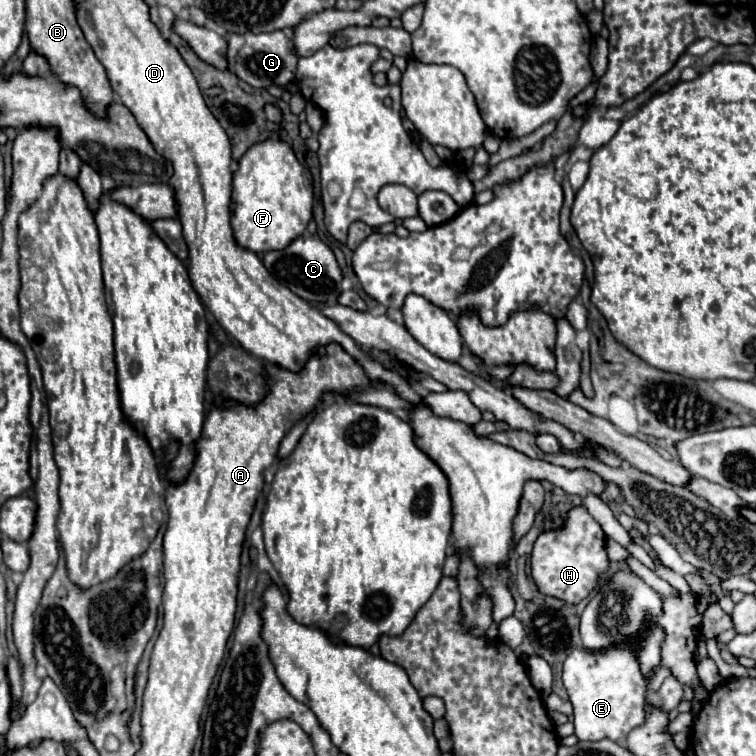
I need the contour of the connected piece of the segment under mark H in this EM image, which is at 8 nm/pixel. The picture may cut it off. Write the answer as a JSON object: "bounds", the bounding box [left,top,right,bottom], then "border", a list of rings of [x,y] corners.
{"bounds":[532,506,608,604],"border":[[[584,506],[570,510],[560,530],[540,534],[532,550],[532,576],[538,590],[542,594],[562,598],[570,604],[578,604],[580,600],[584,600],[590,590],[596,588],[596,578],[606,572],[606,568],[608,558],[602,528]]]}

